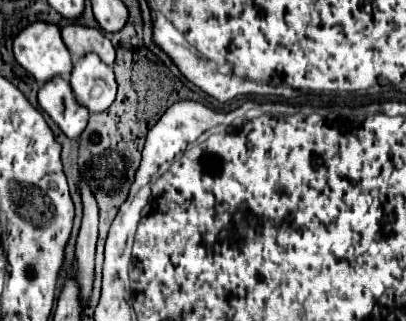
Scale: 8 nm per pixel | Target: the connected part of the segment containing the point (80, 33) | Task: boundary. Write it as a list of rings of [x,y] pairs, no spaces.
[[[64,25],[62,39],[74,59],[92,51],[92,53],[100,55],[100,59],[104,63],[108,63],[108,65],[114,63],[114,47],[100,29],[84,27],[84,25]]]

